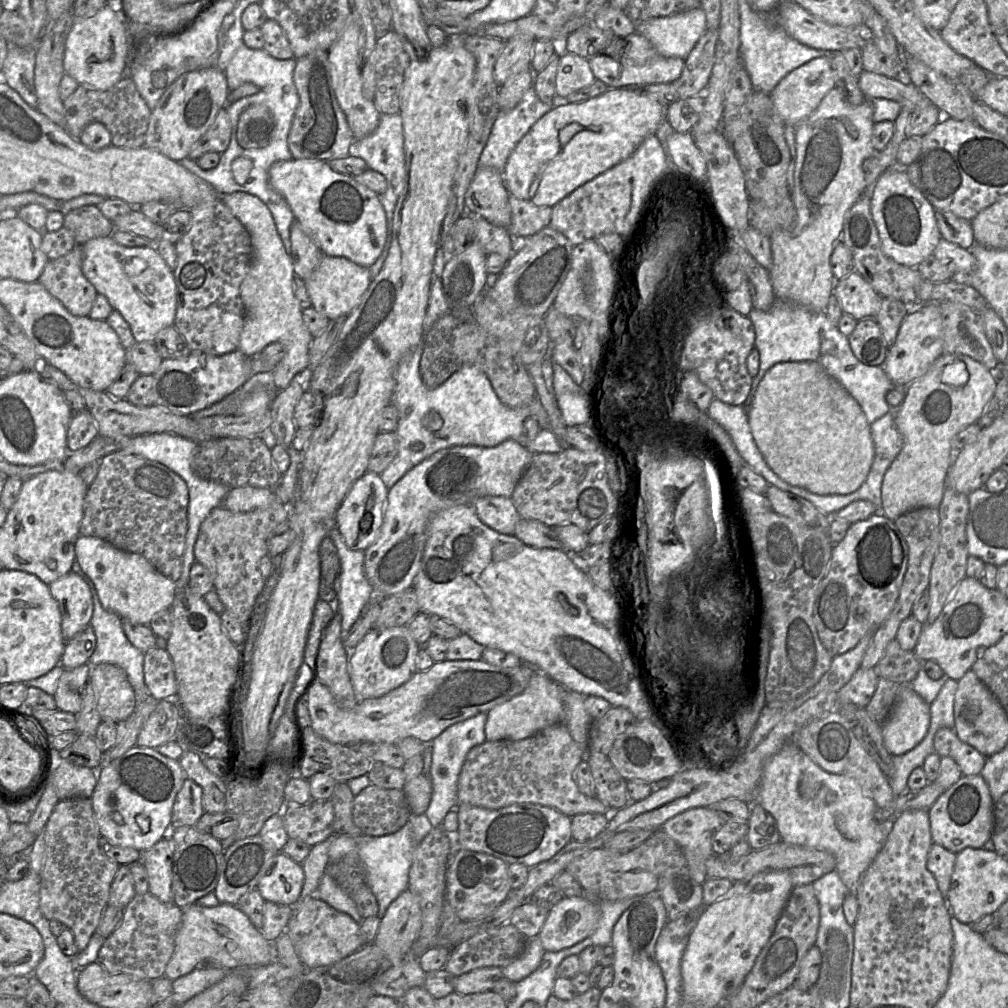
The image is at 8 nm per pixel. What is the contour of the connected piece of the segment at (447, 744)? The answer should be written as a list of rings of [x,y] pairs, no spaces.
[[[482,712],[462,722],[455,723],[430,742],[432,748],[432,764],[430,769],[430,779],[432,782],[431,802],[425,814],[411,814],[408,820],[411,824],[415,845],[418,846],[432,828],[441,826],[446,814],[457,807],[458,777],[470,749],[486,741],[485,724],[487,717],[488,712]]]

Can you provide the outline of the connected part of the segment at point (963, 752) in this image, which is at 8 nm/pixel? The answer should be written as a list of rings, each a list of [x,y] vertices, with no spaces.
[[[940,728],[934,736],[933,748],[940,757],[955,761],[962,776],[979,775],[984,767],[986,757],[962,742],[953,729]]]

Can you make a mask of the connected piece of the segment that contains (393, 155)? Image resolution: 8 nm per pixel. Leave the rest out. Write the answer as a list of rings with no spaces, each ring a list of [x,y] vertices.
[[[381,114],[376,129],[366,137],[355,140],[351,145],[351,155],[362,158],[367,163],[368,168],[381,173],[387,180],[387,190],[379,196],[387,218],[386,242],[391,244],[394,211],[397,202],[405,189],[407,176],[401,114]]]

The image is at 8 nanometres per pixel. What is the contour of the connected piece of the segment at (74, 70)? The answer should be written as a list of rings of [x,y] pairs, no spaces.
[[[107,4],[95,15],[85,19],[75,19],[66,38],[63,68],[64,73],[74,78],[79,85],[84,84],[96,90],[108,90],[124,75],[129,63],[128,19],[122,7],[115,12]]]

